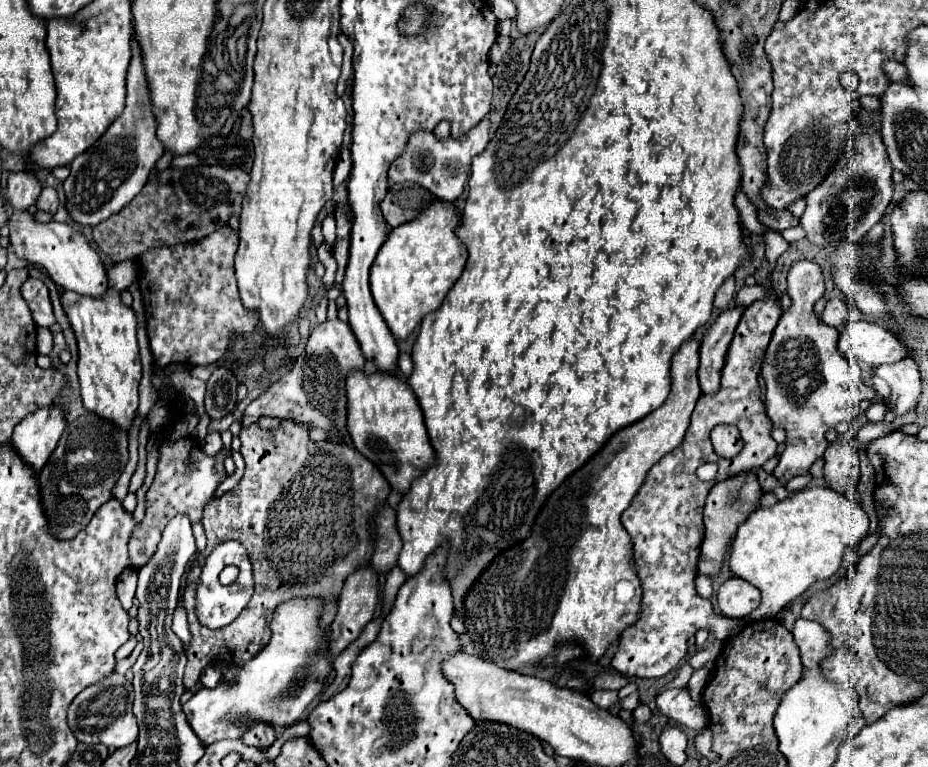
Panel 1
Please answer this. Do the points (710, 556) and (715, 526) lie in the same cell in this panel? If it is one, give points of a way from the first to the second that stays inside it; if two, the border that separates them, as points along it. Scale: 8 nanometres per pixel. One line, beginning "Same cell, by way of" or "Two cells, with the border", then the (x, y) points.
Same cell, by way of (719, 541)

